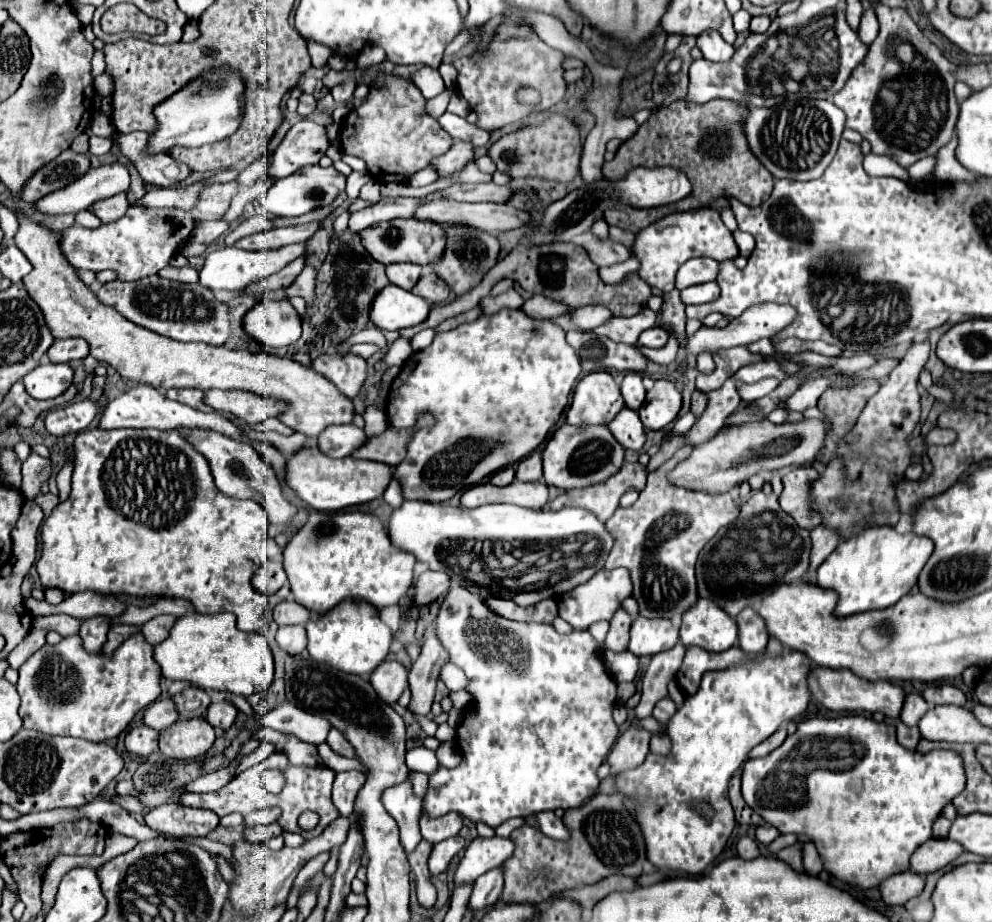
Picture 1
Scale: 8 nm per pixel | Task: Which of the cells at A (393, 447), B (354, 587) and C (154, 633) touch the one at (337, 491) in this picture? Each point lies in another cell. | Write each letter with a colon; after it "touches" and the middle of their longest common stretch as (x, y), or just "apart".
A: touches (372, 460)
B: touches (327, 511)
C: apart

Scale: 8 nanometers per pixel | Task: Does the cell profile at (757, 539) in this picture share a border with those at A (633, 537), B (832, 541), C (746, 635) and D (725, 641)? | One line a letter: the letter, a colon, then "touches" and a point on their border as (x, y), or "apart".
A: touches (706, 544)
B: touches (809, 551)
C: touches (742, 610)
D: touches (719, 606)

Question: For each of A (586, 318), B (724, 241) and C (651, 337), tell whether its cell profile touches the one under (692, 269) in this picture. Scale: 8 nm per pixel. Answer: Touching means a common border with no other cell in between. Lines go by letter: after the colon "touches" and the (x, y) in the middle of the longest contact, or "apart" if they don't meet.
A: apart
B: touches (692, 259)
C: apart

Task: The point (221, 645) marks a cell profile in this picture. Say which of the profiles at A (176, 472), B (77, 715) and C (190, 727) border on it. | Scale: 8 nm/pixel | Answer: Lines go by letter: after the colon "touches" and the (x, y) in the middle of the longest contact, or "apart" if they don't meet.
A: touches (235, 620)
B: touches (157, 662)
C: apart

